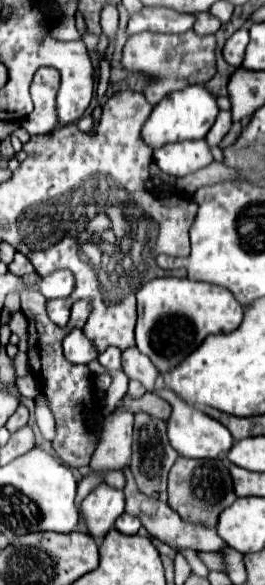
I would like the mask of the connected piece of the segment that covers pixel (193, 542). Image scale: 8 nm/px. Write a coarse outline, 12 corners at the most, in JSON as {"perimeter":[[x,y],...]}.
{"perimeter":[[128,476],[126,512],[172,548],[214,552],[216,528],[182,522],[168,504],[142,494]]}

